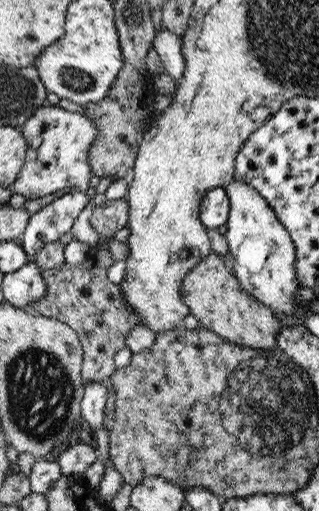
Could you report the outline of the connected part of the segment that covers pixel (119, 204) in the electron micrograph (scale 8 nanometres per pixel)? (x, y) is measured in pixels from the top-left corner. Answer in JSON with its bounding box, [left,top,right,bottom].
[90,198,128,237]

